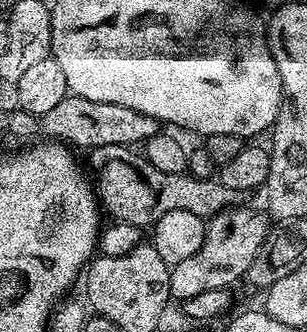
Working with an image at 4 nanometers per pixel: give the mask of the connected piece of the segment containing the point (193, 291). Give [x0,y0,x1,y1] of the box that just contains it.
[170,204,271,300]

